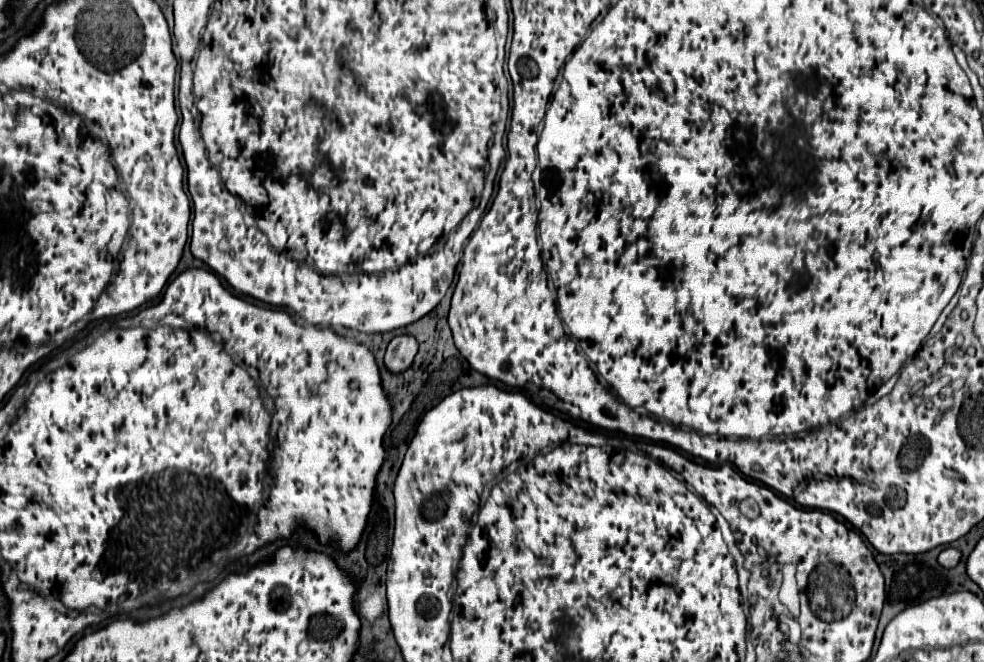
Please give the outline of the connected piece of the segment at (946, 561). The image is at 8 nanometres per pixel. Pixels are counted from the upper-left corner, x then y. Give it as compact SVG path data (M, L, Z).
M949 547L949 549L943 549L943 551L939 553L939 563L941 563L943 567L947 567L947 569L955 567L959 561L961 561L961 551L959 551L959 549Z

